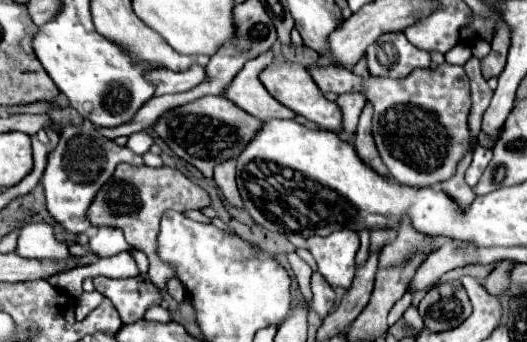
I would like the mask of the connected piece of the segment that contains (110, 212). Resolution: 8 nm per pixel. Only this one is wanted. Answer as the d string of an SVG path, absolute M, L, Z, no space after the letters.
M120 164L116 168L116 172L112 174L112 178L94 196L92 206L88 208L88 220L96 228L100 228L100 226L120 228L124 232L126 240L148 256L150 280L160 290L168 290L166 284L168 284L168 280L174 278L172 264L164 264L160 260L160 256L156 254L162 214L166 210L176 210L176 212L204 210L210 204L212 204L212 200L210 200L208 192L204 188L200 188L194 180L186 178L176 168L166 168L166 166L162 166L162 168L150 168L150 166L134 168L130 164Z

